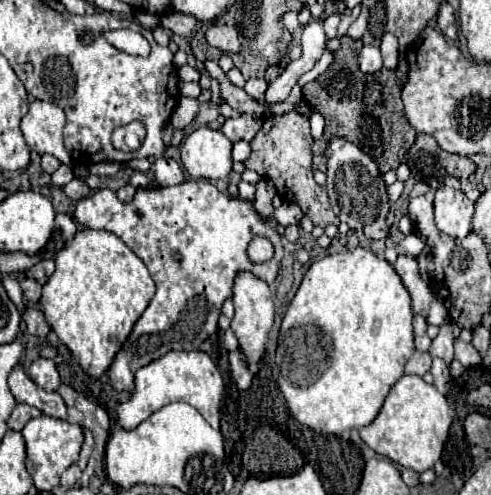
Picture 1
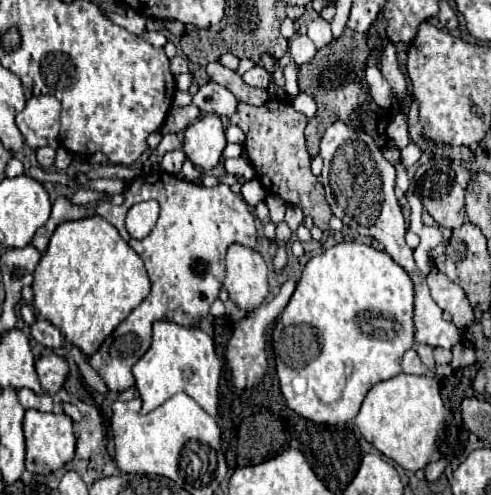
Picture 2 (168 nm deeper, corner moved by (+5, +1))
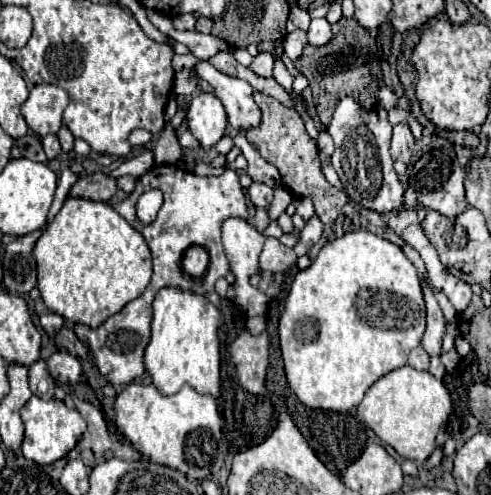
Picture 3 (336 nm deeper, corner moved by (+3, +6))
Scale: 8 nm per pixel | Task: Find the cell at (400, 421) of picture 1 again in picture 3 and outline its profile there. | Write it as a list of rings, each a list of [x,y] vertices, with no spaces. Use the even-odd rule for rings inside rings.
[[[409,365],[399,367],[377,379],[357,407],[357,417],[367,423],[375,435],[391,445],[401,457],[423,463],[435,451],[439,427],[446,425],[453,411],[447,387],[427,371],[417,371]]]

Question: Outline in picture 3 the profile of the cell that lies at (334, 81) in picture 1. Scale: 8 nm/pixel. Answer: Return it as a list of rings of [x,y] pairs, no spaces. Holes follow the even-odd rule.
[[[339,19],[333,25],[333,37],[327,45],[319,49],[305,47],[301,59],[295,61],[295,67],[301,75],[309,79],[313,91],[315,111],[323,127],[329,125],[335,105],[343,97],[353,97],[363,109],[377,109],[377,89],[381,85],[381,67],[377,57],[377,43],[355,19]]]

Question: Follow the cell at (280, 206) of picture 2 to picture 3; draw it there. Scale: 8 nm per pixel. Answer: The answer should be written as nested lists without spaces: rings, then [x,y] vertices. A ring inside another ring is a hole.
[[[231,217],[223,223],[225,255],[229,259],[231,273],[235,275],[235,283],[249,283],[249,279],[261,271],[259,255],[269,235],[271,233],[267,231],[259,233],[241,219]]]

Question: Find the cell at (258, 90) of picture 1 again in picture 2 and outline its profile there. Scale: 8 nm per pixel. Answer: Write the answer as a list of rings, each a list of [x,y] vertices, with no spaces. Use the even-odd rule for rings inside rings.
[[[255,66],[251,70],[247,70],[243,74],[243,80],[249,84],[249,86],[255,86],[255,88],[267,88],[269,86],[269,72],[263,68],[263,66]]]

